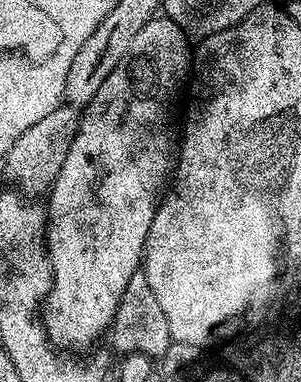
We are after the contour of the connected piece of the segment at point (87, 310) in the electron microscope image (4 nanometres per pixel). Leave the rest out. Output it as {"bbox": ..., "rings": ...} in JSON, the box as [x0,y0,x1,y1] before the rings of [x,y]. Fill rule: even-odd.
{"bbox":[43,18,191,350],"rings":[[[154,18],[151,22],[147,22],[147,26],[143,26],[143,30],[139,30],[139,34],[135,34],[135,42],[131,42],[131,46],[127,50],[127,54],[119,62],[119,66],[115,66],[115,70],[111,70],[111,74],[107,74],[107,82],[103,82],[103,86],[99,86],[99,94],[95,94],[95,98],[91,98],[91,102],[84,105],[83,111],[81,112],[81,121],[79,122],[79,130],[75,134],[75,142],[71,142],[71,150],[67,150],[67,159],[63,162],[63,170],[59,170],[59,178],[55,178],[55,182],[50,187],[47,193],[47,199],[49,199],[49,204],[47,203],[47,227],[45,230],[45,251],[49,254],[49,269],[53,271],[53,286],[49,289],[49,295],[45,298],[43,302],[43,323],[45,325],[45,335],[49,337],[49,343],[56,346],[61,350],[73,350],[69,348],[85,348],[81,350],[89,350],[94,347],[93,343],[97,339],[104,337],[109,331],[110,324],[113,323],[115,318],[115,310],[119,306],[119,298],[123,298],[123,290],[127,290],[127,282],[131,282],[131,278],[138,272],[142,267],[143,257],[145,254],[145,243],[147,242],[147,234],[151,230],[151,222],[155,218],[157,213],[157,205],[162,199],[163,193],[167,188],[167,181],[170,179],[171,173],[175,168],[175,136],[173,140],[173,103],[177,100],[177,91],[181,88],[181,83],[186,83],[187,73],[191,68],[191,44],[189,48],[190,41],[187,39],[187,35],[184,30],[180,28],[173,20],[168,18]]]}

